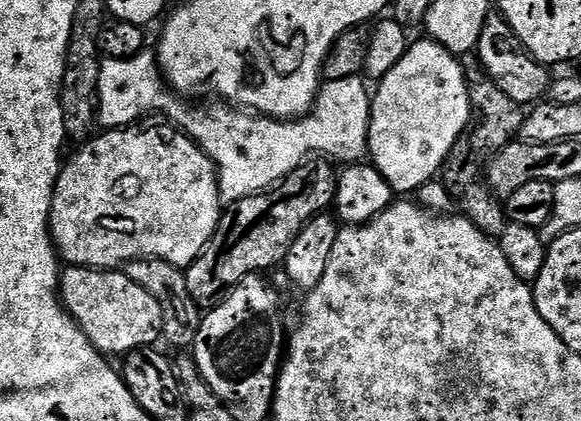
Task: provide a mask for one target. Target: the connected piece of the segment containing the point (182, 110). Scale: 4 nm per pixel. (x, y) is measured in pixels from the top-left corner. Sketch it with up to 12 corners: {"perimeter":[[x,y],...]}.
{"perimeter":[[156,53],[102,57],[98,123],[157,110],[217,166],[221,201],[310,156],[357,164],[371,90],[325,82],[292,120],[174,92]]}

